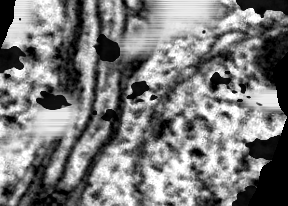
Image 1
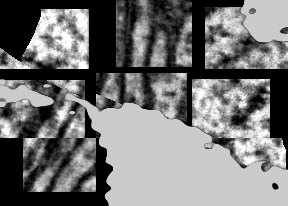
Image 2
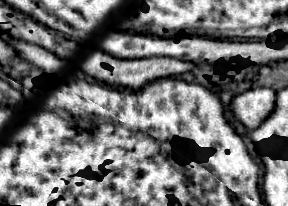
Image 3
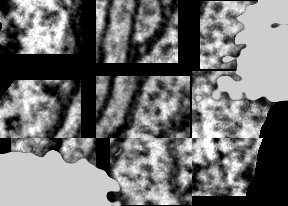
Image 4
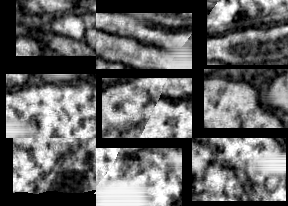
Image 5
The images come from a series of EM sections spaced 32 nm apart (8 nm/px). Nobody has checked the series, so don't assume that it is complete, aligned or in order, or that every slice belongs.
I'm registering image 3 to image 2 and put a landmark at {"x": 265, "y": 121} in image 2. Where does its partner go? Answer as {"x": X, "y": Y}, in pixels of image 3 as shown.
{"x": 103, "y": 204}

